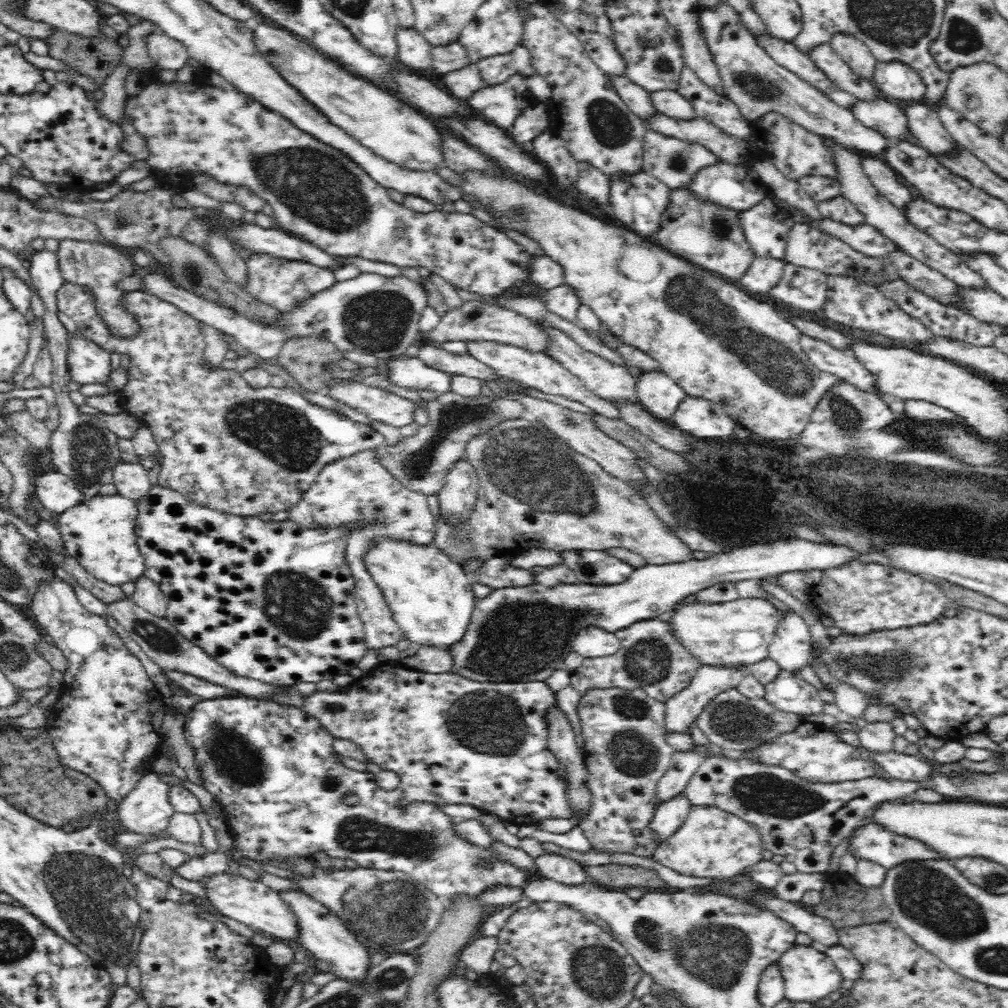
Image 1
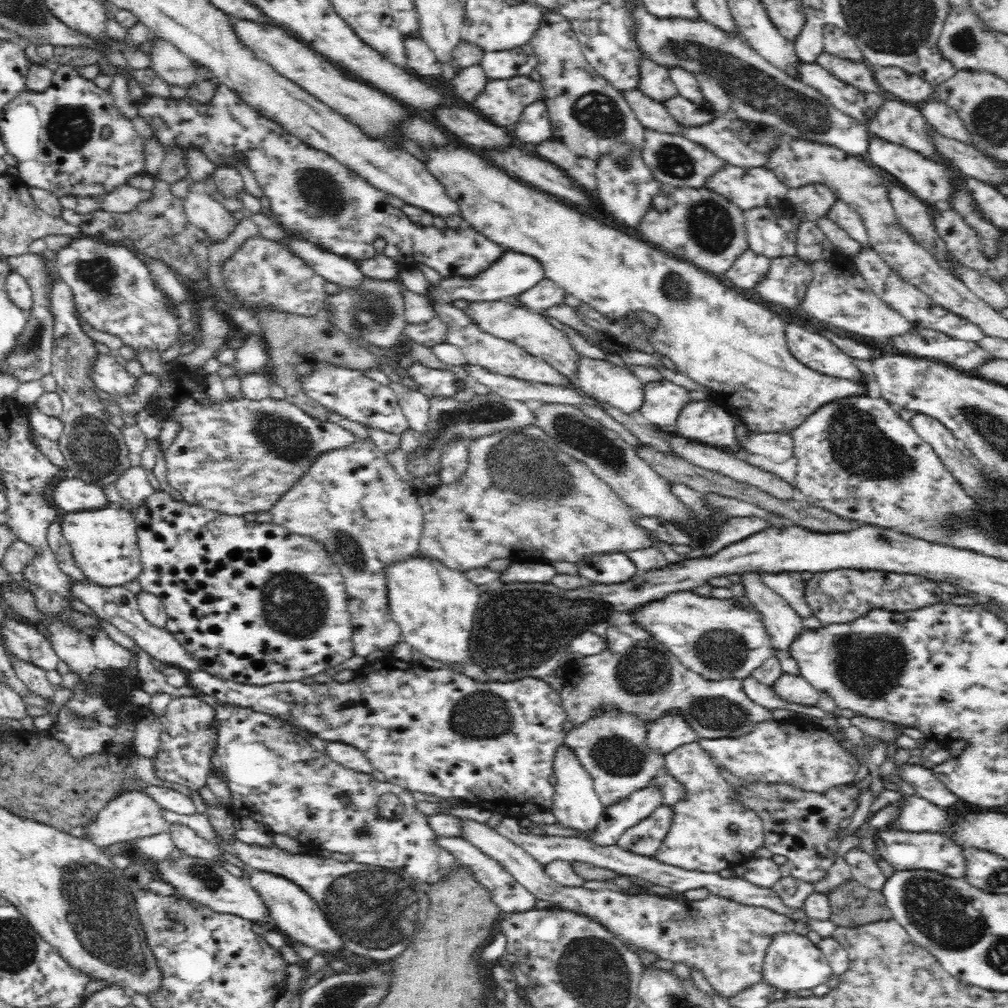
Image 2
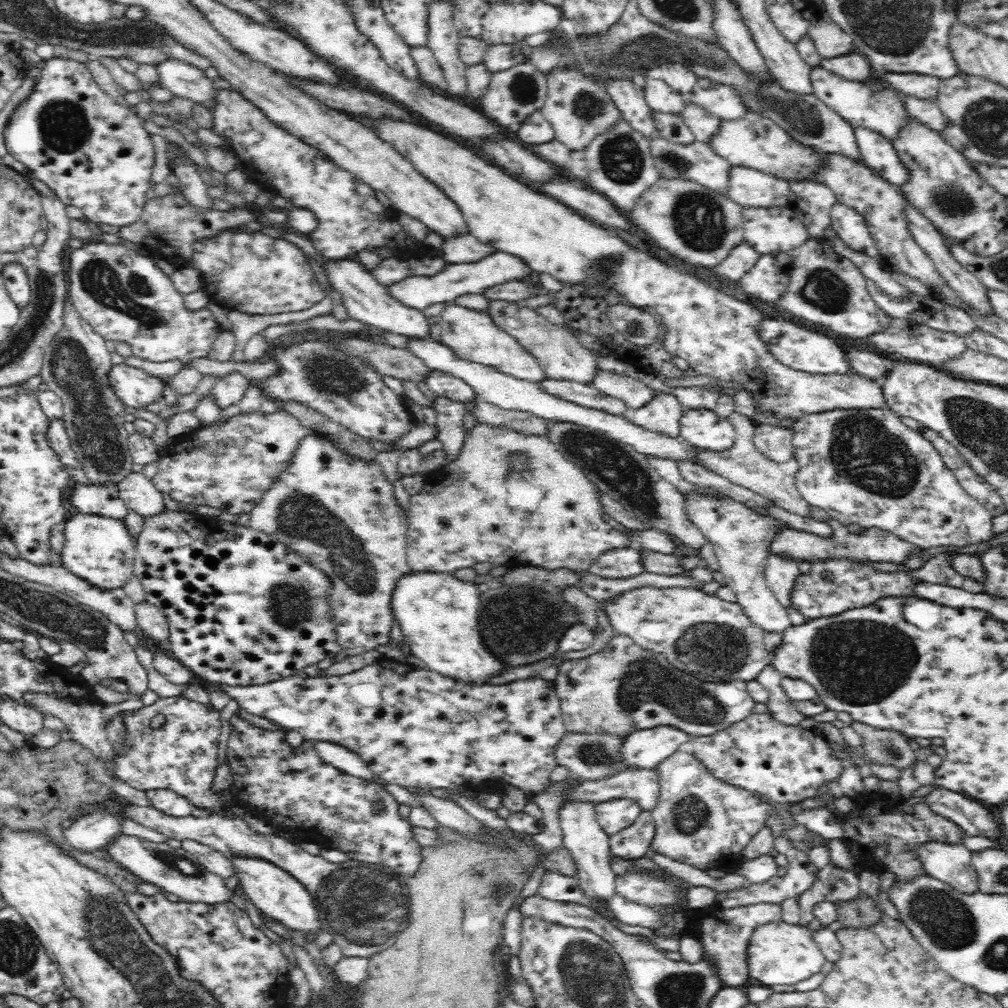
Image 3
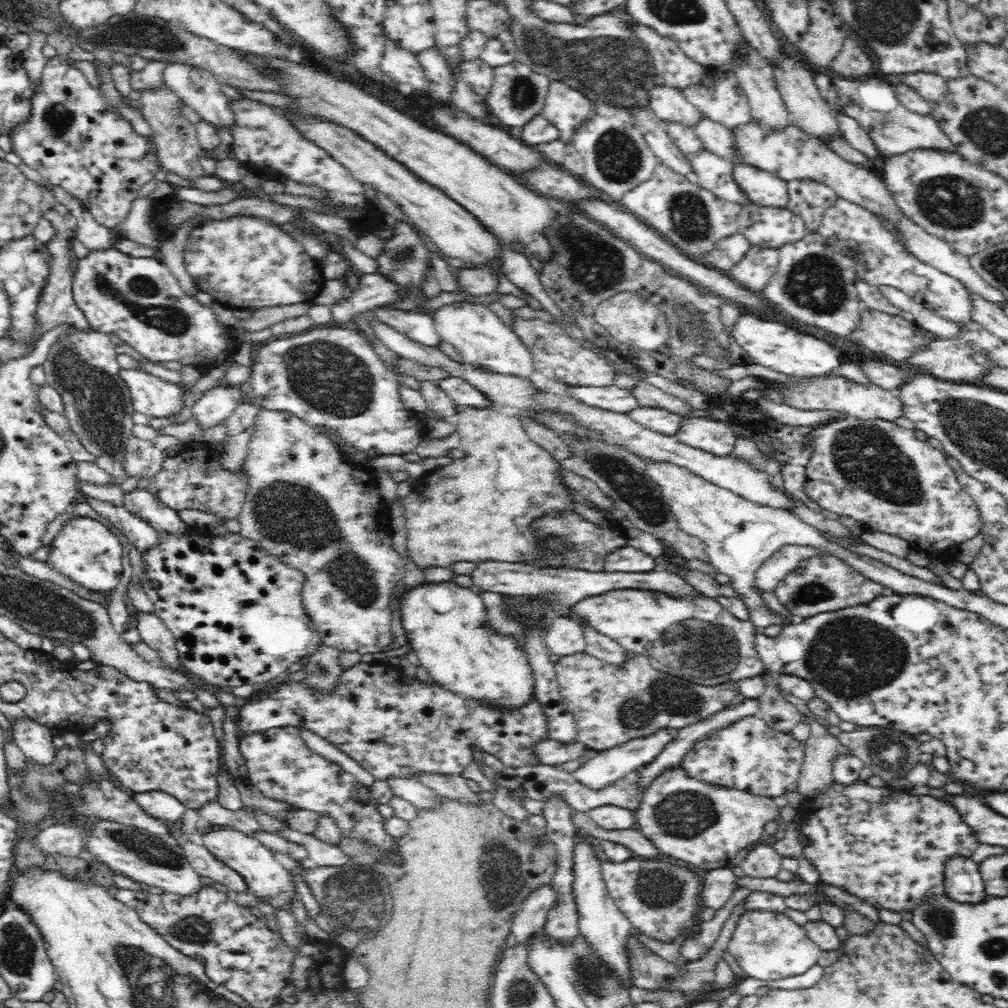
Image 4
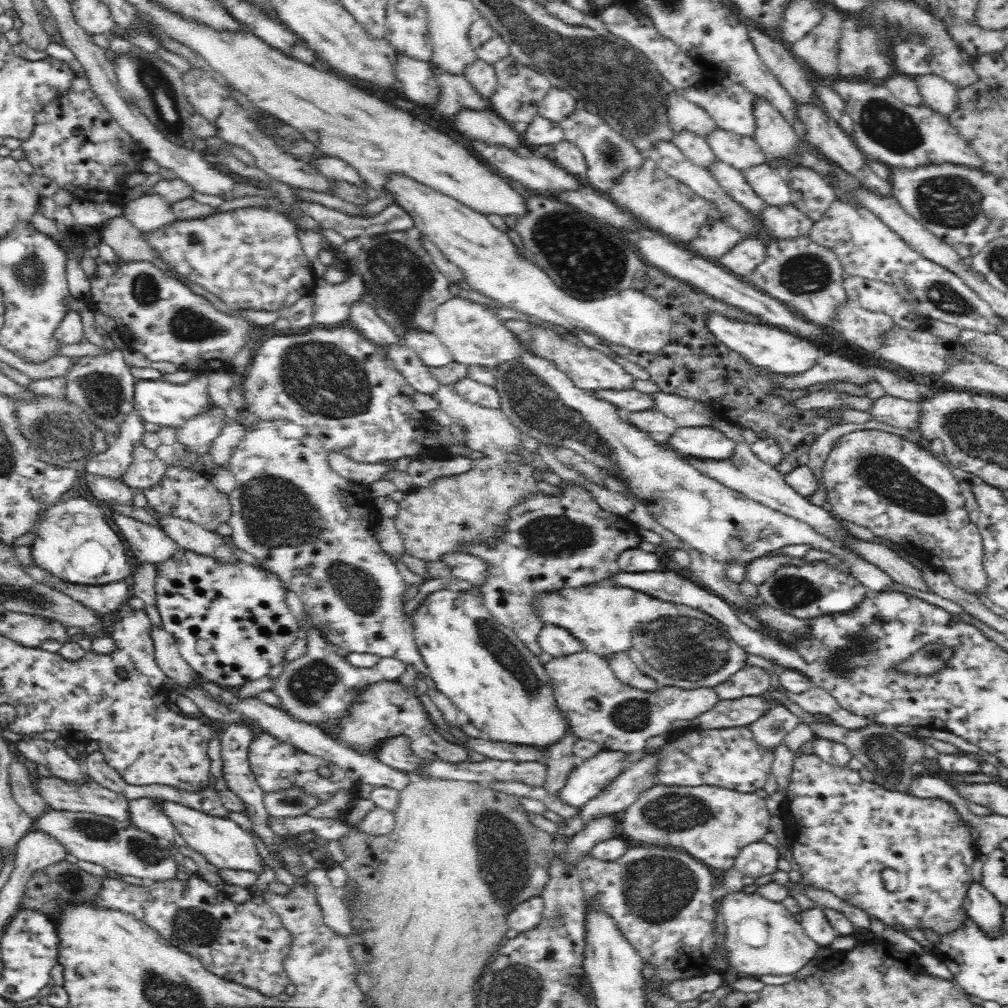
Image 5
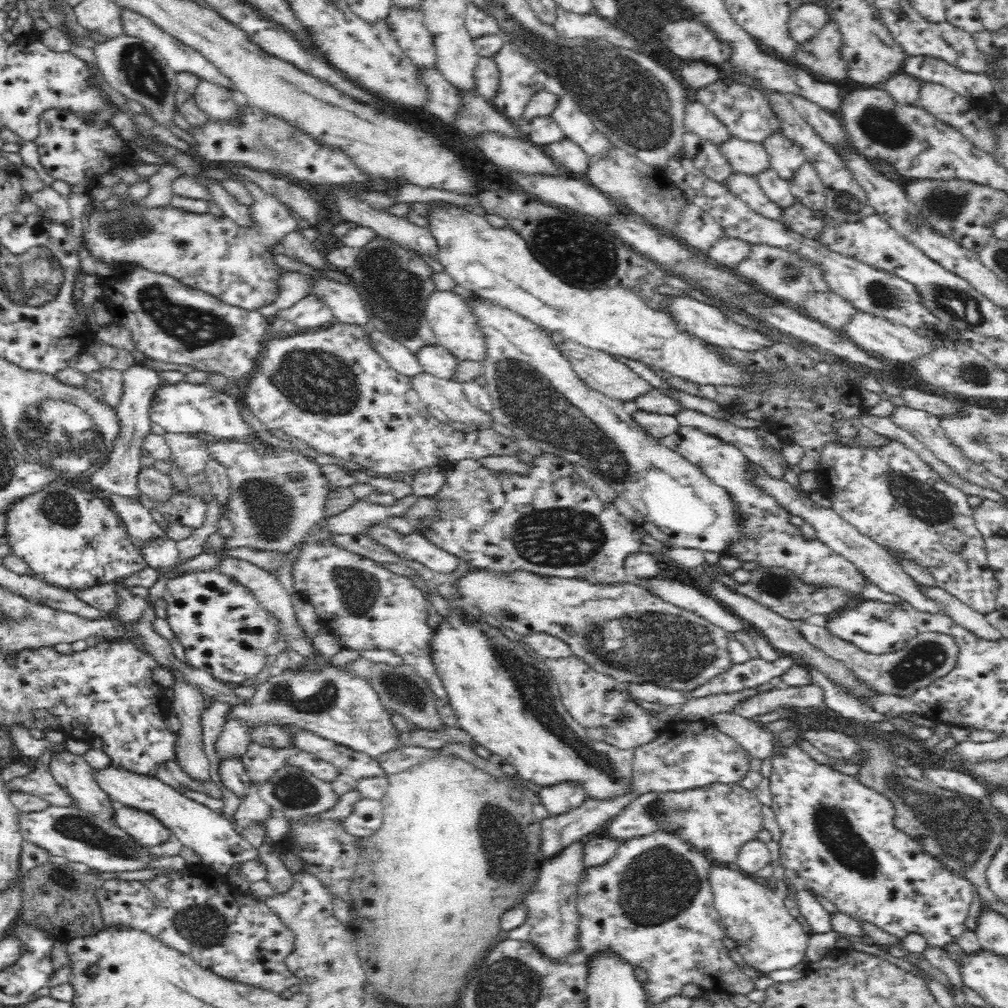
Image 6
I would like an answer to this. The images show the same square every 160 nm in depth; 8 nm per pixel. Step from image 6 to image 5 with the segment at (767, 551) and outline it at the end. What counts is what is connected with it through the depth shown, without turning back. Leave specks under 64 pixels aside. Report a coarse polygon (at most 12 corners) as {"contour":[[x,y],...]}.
{"contour":[[708,426],[678,427],[666,444],[684,458],[726,461],[735,442]]}

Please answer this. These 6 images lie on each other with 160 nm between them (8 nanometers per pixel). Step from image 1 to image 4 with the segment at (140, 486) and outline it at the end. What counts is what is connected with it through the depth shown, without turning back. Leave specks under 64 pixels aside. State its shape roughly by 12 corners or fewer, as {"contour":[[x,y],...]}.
{"contour":[[147,489],[125,494],[123,506],[158,532],[199,533]]}

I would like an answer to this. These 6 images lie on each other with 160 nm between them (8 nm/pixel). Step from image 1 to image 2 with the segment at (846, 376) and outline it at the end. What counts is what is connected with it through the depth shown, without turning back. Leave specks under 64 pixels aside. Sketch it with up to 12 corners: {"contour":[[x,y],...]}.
{"contour":[[784,326],[790,354],[827,376],[862,381],[852,358],[822,334]]}

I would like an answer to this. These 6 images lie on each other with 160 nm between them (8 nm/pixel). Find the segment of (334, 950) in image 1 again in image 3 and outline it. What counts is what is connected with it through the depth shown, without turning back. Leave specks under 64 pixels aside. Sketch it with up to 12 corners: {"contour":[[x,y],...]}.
{"contour":[[254,856],[229,858],[245,894],[273,920],[307,934],[316,902],[295,876]]}

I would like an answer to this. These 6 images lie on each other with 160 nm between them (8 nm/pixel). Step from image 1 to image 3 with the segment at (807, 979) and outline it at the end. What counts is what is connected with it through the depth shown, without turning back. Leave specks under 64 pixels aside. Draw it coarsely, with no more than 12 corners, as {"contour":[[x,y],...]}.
{"contour":[[756,926],[745,948],[749,979],[796,984],[824,953],[806,926]]}

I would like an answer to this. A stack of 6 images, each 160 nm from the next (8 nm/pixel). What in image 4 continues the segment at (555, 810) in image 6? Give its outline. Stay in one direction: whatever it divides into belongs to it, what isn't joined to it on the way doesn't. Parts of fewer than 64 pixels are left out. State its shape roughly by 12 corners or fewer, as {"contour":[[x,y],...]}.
{"contour":[[664,727],[592,758],[571,773],[588,791],[633,776],[674,740]]}

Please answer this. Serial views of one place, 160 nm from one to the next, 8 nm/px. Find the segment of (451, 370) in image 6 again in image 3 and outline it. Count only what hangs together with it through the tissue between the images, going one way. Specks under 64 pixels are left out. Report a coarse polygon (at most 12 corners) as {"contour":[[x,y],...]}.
{"contour":[[352,258],[324,264],[351,319],[427,339],[418,309],[398,303]]}

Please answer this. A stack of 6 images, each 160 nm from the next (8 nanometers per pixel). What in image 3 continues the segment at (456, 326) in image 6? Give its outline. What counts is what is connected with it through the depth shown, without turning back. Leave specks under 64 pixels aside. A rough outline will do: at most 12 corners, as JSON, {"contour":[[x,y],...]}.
{"contour":[[451,304],[442,342],[460,358],[520,380],[546,379],[488,312]]}

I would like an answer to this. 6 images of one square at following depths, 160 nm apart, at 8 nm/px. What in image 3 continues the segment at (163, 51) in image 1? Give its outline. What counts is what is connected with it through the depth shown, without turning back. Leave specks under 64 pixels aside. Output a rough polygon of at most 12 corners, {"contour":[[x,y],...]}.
{"contour":[[166,60],[155,68],[164,88],[214,110],[214,82],[198,67]]}

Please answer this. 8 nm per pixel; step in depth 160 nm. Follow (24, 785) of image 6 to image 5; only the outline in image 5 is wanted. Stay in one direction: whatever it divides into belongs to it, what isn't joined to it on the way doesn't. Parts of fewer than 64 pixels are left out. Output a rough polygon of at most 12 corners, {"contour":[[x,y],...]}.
{"contour":[[90,776],[86,785],[33,777],[51,809],[128,823],[129,800]]}

